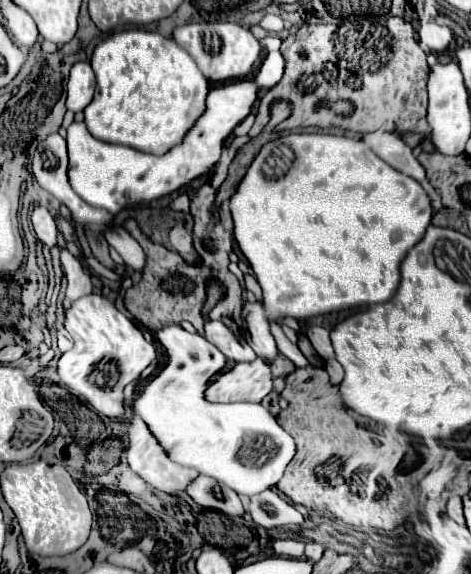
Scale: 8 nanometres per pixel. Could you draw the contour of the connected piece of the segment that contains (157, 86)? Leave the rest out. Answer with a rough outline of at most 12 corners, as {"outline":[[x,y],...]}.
{"outline":[[171,37],[95,47],[89,133],[163,155],[209,81]]}

